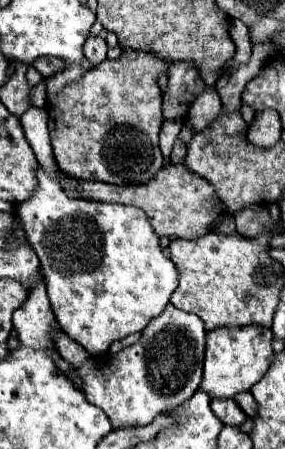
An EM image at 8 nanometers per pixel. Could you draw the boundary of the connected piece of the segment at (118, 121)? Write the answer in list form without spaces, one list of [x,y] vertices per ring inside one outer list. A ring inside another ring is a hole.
[[[122,49],[122,55],[118,59],[114,59],[114,61],[106,59],[98,67],[92,67],[80,81],[66,87],[56,97],[50,97],[48,105],[46,105],[49,115],[48,129],[58,167],[66,175],[84,179],[84,181],[104,181],[104,183],[114,183],[114,185],[148,183],[148,179],[152,179],[158,173],[158,169],[162,169],[162,165],[164,165],[162,163],[164,159],[158,149],[158,133],[160,133],[160,125],[164,121],[162,91],[156,81],[160,75],[166,75],[168,69],[170,69],[170,63],[158,59],[158,55],[152,51]],[[90,103],[112,103],[112,107],[110,107],[112,109],[110,111],[112,129],[110,131],[96,129],[106,123],[98,123],[98,121],[94,121],[94,117],[90,119]]]

